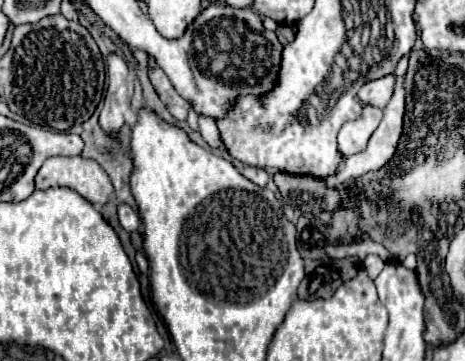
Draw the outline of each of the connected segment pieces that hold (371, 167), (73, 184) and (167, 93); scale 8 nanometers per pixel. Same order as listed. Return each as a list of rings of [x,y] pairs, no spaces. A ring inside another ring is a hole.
[[[402,57],[402,59],[398,61],[398,65],[396,65],[396,71],[394,71],[394,73],[396,73],[396,79],[398,79],[398,81],[396,81],[396,89],[394,89],[394,95],[392,95],[390,103],[384,107],[384,117],[382,117],[378,129],[372,133],[372,137],[370,137],[370,141],[368,141],[368,145],[366,145],[364,151],[350,155],[350,157],[342,163],[342,167],[338,169],[338,177],[340,177],[338,183],[346,181],[346,179],[356,179],[356,177],[360,177],[360,175],[364,175],[364,173],[370,173],[370,171],[380,171],[384,165],[388,165],[388,163],[392,161],[392,157],[394,157],[394,153],[396,153],[396,149],[398,149],[398,141],[400,141],[400,137],[402,137],[404,97],[406,97],[404,87],[402,87],[402,79],[404,79],[406,67],[408,67],[408,57]]]
[[[50,157],[36,175],[36,189],[68,187],[94,205],[106,205],[114,193],[108,175],[92,159]]]
[[[148,57],[148,75],[150,75],[150,81],[156,89],[156,93],[160,95],[162,103],[168,107],[168,111],[178,119],[178,121],[186,121],[188,117],[188,103],[176,93],[174,85],[168,81],[166,73],[156,65],[154,57]]]

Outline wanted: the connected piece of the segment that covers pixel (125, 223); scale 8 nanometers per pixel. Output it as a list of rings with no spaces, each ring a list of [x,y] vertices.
[[[120,205],[120,207],[118,207],[118,215],[120,215],[120,225],[124,227],[124,231],[132,233],[132,231],[136,231],[136,229],[140,227],[138,215],[136,215],[128,205]]]

